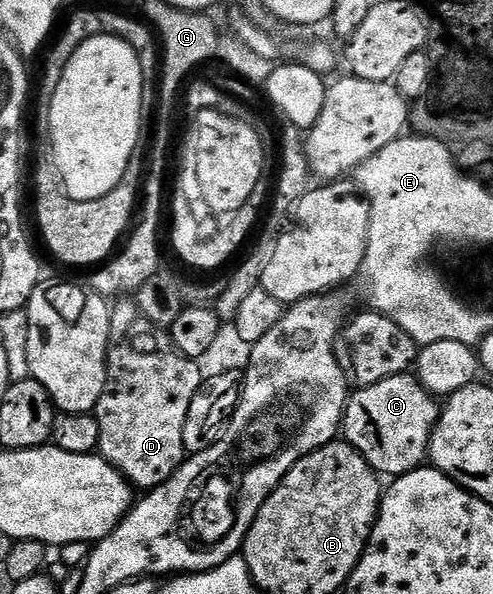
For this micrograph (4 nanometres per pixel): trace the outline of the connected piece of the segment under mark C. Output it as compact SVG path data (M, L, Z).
M413 374L393 375L384 381L376 381L376 385L358 387L351 394L346 400L346 412L342 414L340 431L345 442L351 443L379 476L397 477L406 475L427 462L430 434L434 432L434 426L438 424L439 414L439 400L428 394Z

